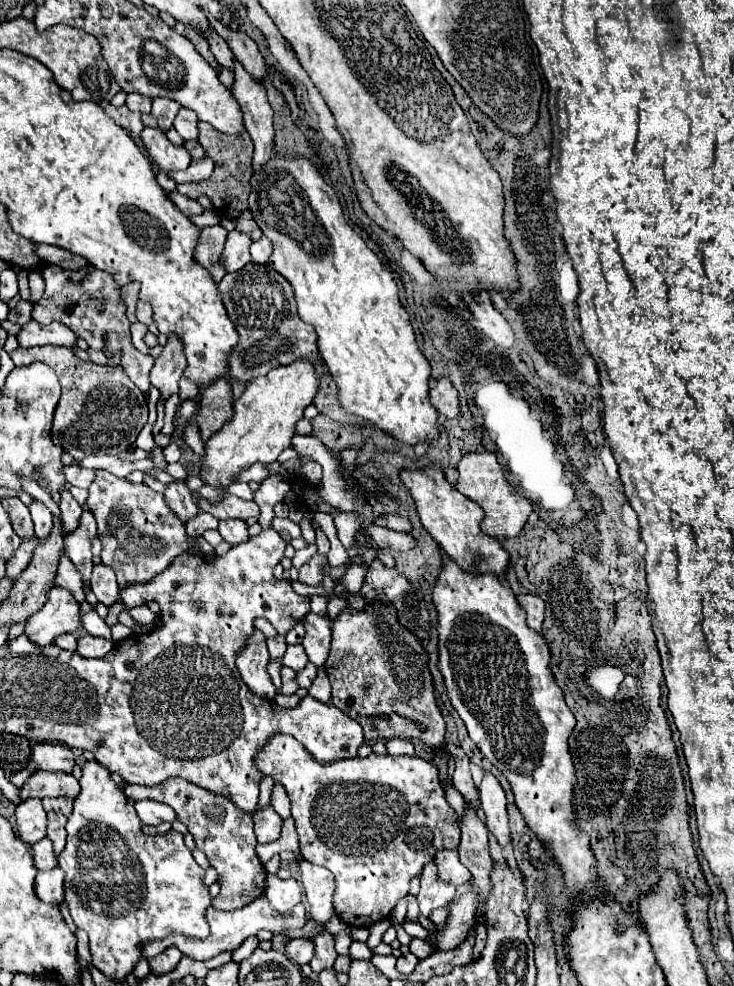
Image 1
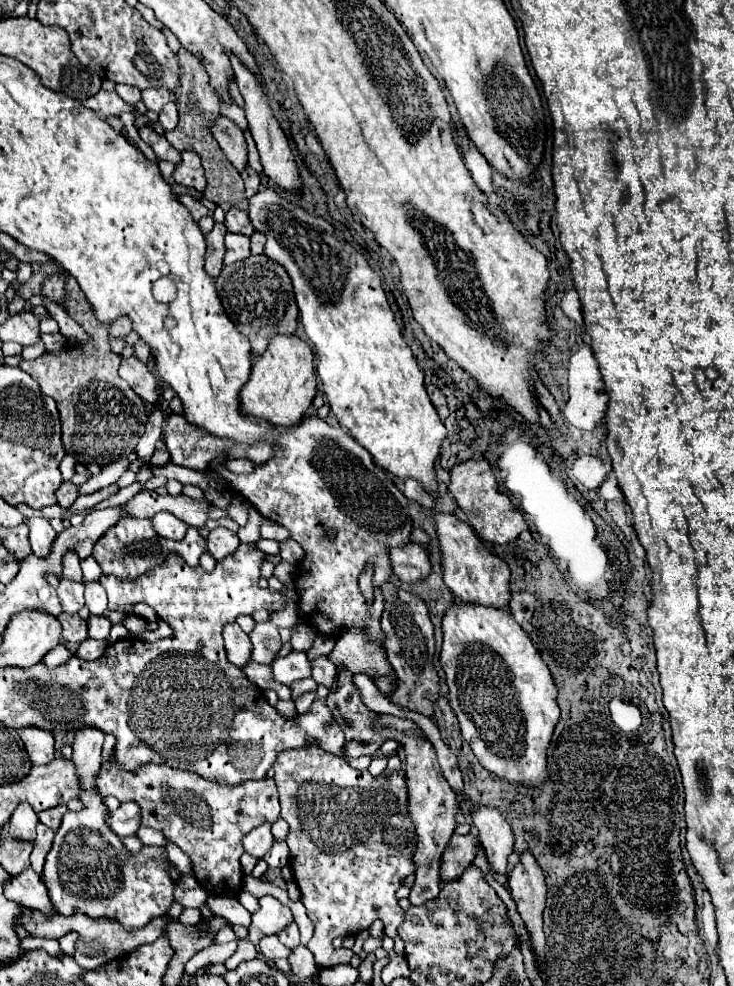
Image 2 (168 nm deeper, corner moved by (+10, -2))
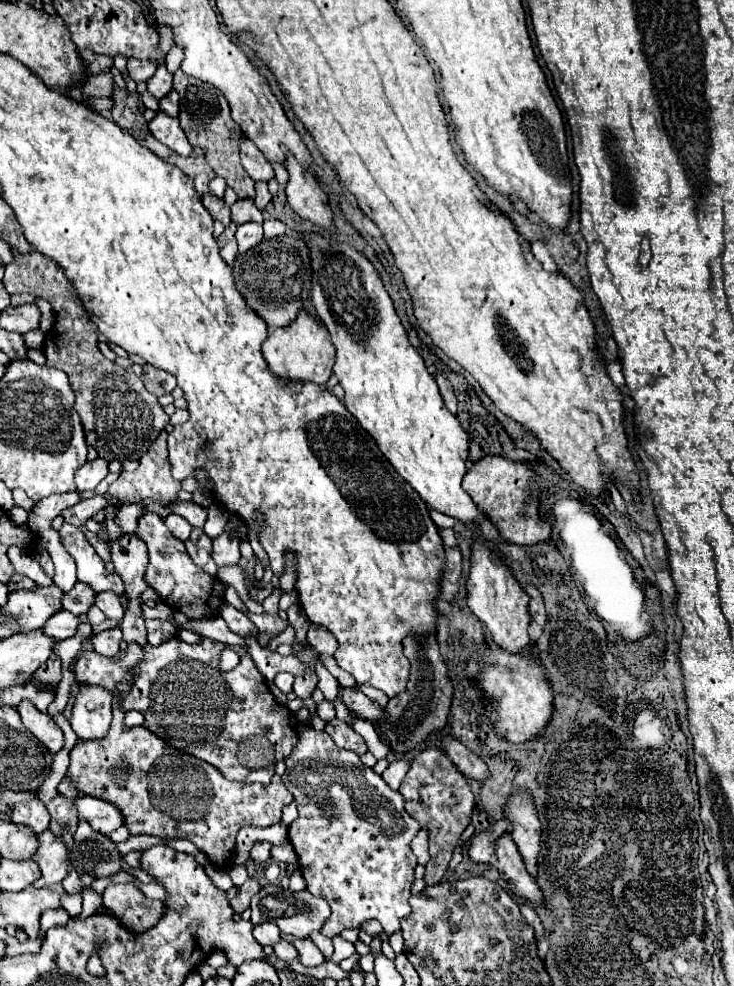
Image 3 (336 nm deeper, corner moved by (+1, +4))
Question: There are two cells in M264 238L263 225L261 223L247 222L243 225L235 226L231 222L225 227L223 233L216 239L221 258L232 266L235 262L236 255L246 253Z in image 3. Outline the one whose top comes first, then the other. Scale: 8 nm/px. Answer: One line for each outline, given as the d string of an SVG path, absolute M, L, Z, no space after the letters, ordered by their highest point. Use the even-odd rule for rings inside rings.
M231 222L227 227L225 227L223 233L219 235L219 238L216 239L221 258L223 258L223 261L230 266L232 266L233 262L235 262L236 255L238 255L236 229L237 226Z
M247 222L237 226L236 240L238 244L238 254L246 253L264 238L263 225L261 223Z

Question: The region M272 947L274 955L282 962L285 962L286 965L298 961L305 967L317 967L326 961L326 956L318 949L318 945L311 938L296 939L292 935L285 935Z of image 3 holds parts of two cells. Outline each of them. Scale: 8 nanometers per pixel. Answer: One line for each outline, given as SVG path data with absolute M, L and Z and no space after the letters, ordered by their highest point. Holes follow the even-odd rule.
M285 935L283 940L291 943L295 947L298 954L298 963L301 963L305 967L317 967L326 961L326 956L318 949L318 945L311 938L296 939L292 935Z
M279 939L277 943L272 945L274 949L274 955L278 957L286 965L293 963L293 961L298 961L298 954L291 943L285 942L283 939Z

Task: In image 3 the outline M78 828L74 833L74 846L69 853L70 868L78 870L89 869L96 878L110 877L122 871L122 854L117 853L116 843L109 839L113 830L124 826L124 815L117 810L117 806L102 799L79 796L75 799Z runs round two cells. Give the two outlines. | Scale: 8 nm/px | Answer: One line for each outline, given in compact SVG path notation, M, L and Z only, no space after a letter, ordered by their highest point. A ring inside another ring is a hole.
M79 796L75 799L75 810L78 822L85 820L93 831L108 836L113 830L124 826L124 815L117 806L102 799Z
M85 820L78 822L74 846L69 853L70 868L89 869L96 878L108 878L122 871L123 858L109 836L93 831Z

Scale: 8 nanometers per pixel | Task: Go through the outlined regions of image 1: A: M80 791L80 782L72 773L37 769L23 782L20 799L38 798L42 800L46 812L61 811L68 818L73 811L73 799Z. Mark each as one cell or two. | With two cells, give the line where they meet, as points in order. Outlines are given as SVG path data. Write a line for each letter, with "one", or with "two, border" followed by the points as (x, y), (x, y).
A: two, border (72, 799), (70, 797), (45, 797), (42, 800)

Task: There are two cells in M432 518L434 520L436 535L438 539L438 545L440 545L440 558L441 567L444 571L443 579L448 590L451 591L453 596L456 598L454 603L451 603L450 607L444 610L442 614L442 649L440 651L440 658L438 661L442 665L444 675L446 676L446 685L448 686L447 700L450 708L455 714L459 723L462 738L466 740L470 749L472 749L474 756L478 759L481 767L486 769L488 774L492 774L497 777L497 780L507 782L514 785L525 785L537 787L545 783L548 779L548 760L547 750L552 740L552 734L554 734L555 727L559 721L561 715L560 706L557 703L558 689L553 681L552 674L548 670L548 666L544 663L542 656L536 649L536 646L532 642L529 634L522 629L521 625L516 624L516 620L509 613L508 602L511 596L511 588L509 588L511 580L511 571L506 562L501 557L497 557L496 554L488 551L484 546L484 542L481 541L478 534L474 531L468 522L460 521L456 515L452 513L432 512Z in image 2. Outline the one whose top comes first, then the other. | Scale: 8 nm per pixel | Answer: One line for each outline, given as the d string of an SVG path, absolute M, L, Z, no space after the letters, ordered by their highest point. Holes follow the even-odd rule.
M432 512L438 545L440 545L443 579L453 596L465 604L480 604L493 608L507 608L511 596L511 571L501 557L488 551L468 522L460 521L452 513Z
M457 599L451 604L442 614L442 649L438 661L442 665L444 675L446 676L445 681L448 686L447 700L459 723L462 738L466 740L468 746L472 749L480 766L484 767L488 774L497 777L497 780L514 785L541 786L549 776L547 750L561 715L561 709L557 703L558 689L553 681L552 674L548 670L548 666L544 663L542 656L536 649L529 634L522 629L521 625L516 624L516 620L509 613L509 608L493 608L493 606L482 606L480 604L465 604Z

